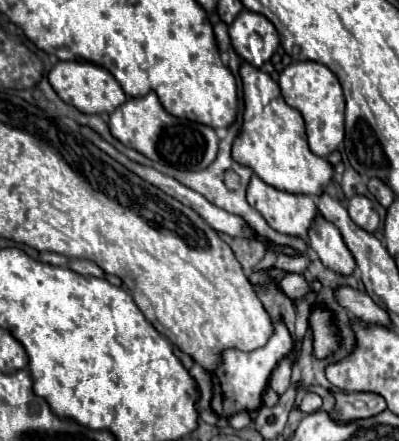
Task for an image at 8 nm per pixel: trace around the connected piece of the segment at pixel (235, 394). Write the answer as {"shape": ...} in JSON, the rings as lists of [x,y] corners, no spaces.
{"shape":[[[275,323],[275,333],[273,337],[269,339],[269,343],[261,349],[255,349],[255,351],[239,351],[239,349],[227,349],[223,353],[223,365],[213,373],[213,401],[211,401],[211,407],[213,411],[219,415],[219,417],[229,417],[233,413],[239,413],[239,411],[253,411],[261,405],[261,393],[265,391],[267,387],[267,381],[269,381],[269,375],[273,371],[273,367],[277,365],[279,359],[283,359],[289,351],[293,349],[293,339],[289,335],[289,331],[285,329],[283,323]]]}

